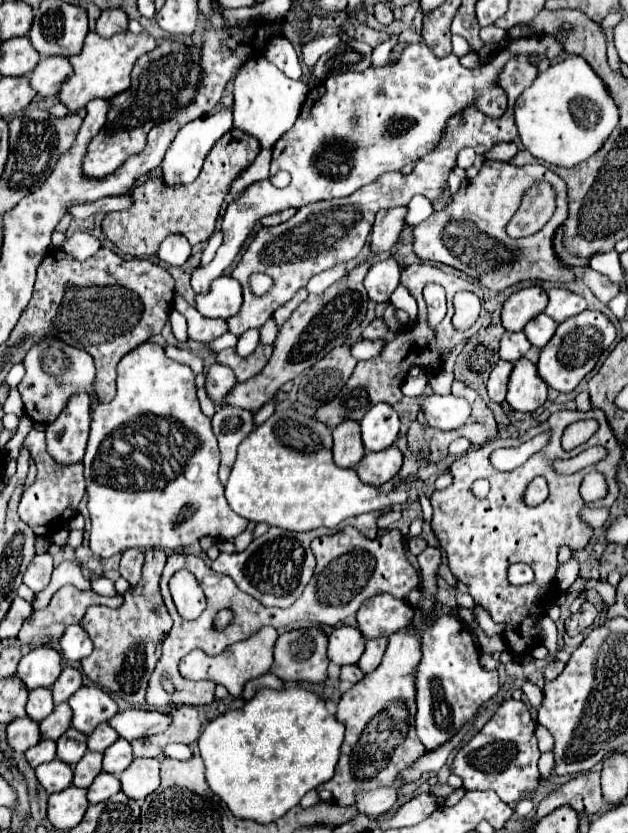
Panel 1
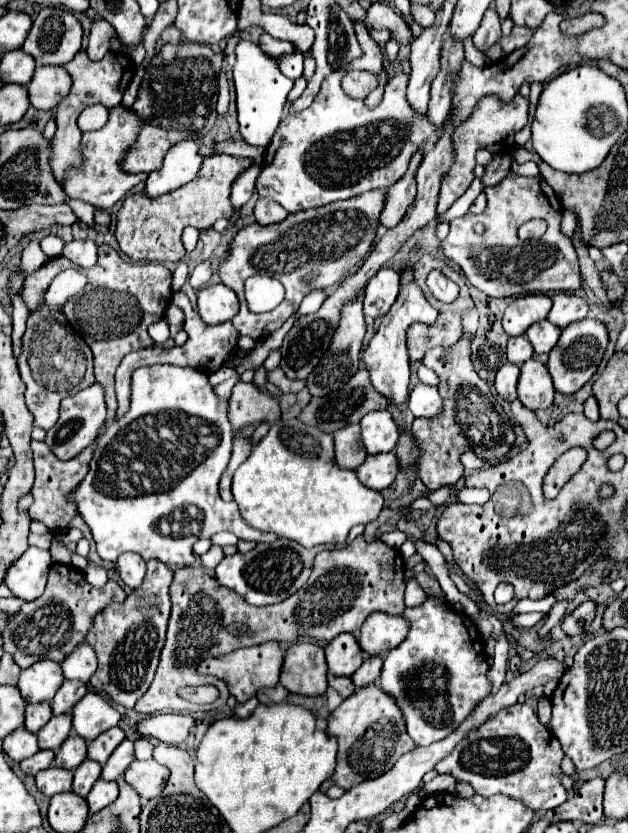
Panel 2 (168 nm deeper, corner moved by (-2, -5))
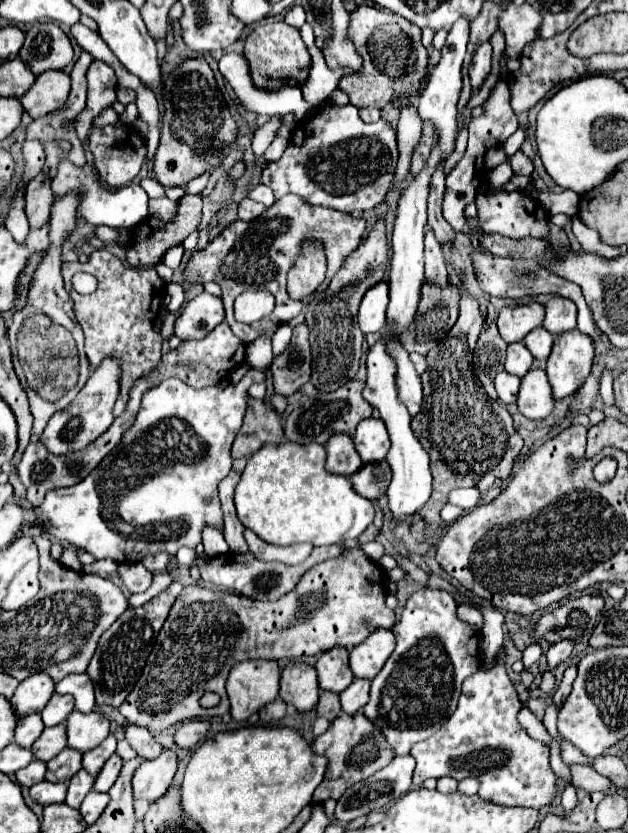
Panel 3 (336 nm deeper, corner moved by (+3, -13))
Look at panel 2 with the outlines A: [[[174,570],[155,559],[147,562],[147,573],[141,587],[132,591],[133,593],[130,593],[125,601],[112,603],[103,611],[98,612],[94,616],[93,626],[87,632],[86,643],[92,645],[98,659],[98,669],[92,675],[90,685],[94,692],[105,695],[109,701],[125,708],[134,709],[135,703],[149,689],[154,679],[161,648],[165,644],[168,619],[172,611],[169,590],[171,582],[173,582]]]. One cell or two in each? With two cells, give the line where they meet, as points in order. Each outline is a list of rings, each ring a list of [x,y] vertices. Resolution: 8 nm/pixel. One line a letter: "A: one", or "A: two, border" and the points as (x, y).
A: one

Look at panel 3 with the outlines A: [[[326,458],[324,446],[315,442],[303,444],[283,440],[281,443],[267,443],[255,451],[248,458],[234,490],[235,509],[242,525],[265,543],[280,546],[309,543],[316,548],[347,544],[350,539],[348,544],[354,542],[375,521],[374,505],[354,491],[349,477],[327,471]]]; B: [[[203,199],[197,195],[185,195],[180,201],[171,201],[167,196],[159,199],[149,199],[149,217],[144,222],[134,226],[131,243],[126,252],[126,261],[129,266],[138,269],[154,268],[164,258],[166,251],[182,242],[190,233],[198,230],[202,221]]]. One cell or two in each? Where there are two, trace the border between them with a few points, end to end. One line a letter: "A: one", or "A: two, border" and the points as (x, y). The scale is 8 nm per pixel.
A: one
B: two, border (177, 202), (175, 213), (168, 219), (161, 219), (154, 215), (149, 216)

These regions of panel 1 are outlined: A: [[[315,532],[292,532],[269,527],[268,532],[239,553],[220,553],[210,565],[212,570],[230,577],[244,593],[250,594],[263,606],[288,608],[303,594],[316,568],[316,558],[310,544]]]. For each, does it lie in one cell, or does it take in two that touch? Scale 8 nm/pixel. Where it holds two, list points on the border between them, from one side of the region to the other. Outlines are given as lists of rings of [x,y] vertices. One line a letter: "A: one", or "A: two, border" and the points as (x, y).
A: one

